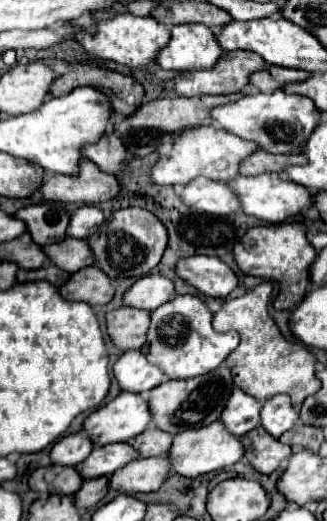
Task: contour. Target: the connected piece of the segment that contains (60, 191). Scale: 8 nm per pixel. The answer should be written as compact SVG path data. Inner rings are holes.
M82 159L76 175L52 175L46 173L40 185L40 193L46 201L86 203L96 205L112 199L118 193L118 181L114 175L100 171L92 161Z

